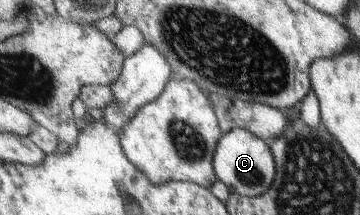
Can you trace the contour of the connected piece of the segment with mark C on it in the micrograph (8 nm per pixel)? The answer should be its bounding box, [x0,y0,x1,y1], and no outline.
[214,128,277,198]

